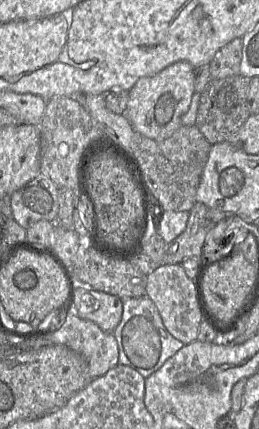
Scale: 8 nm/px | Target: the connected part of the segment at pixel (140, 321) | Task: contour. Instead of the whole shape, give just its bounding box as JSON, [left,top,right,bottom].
[112,296,184,378]

